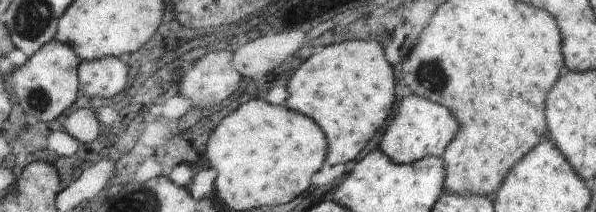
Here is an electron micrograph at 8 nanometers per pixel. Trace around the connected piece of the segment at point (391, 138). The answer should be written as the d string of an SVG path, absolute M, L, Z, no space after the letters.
M416 95L404 97L398 105L396 115L380 141L379 150L396 164L410 164L427 156L442 157L446 145L454 139L458 131L456 119L442 105L434 105Z

